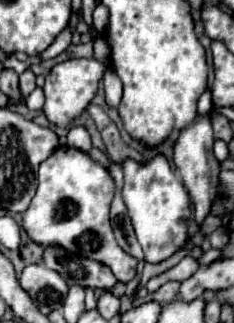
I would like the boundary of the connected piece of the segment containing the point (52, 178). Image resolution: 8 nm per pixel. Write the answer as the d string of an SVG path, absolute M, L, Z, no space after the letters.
M58 147L38 171L38 191L22 215L22 227L30 241L40 247L60 247L68 253L100 261L112 269L118 281L128 283L136 277L138 261L118 247L110 227L110 203L114 197L114 179L74 147Z

